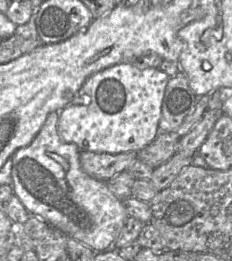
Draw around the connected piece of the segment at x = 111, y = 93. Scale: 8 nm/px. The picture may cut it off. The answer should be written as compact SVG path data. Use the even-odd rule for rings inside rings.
M130 63L115 64L91 75L59 115L58 133L61 139L76 144L81 151L110 154L138 152L159 133L162 103L169 78L159 68L139 69Z

